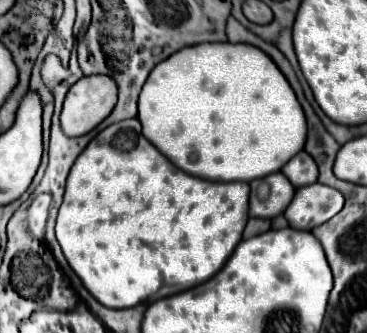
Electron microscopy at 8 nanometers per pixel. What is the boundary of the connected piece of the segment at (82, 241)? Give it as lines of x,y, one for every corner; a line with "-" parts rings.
126,119
120,123
114,123
110,127
106,127
104,131
100,131
86,147
86,151
82,151
82,155
76,159
70,175
68,175
68,183
66,183
66,193
64,193
64,203
58,211
58,221
56,221
56,237
58,243
64,251
66,261
70,263
70,267
74,269
74,273
82,279
84,287
106,307
110,309
120,309
120,307
136,307
140,303
150,305
166,295
174,295
178,291
188,291
190,287
196,287
198,283
204,283
206,279
214,277
224,263
228,261
228,257
232,255
234,247
238,245
238,241
242,239
242,231
246,227
248,221
248,195
250,195
250,185
248,183
212,183
206,179
198,179
192,177
180,169
176,169
148,139
144,139
142,131
140,131
140,121
138,119

